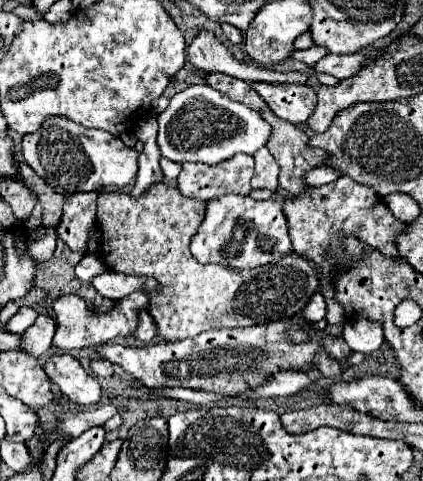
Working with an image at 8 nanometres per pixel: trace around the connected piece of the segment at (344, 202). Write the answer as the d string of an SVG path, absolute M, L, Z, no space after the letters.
M343 176L331 184L325 184L321 188L309 188L299 198L285 200L285 216L289 224L289 236L293 242L293 250L301 254L301 258L307 258L317 272L319 272L319 292L325 298L327 304L327 322L339 324L343 322L343 306L335 302L335 294L331 294L331 284L327 278L335 274L335 266L343 262L343 238L347 234L355 234L359 242L367 244L373 250L383 252L387 258L395 258L395 262L401 262L399 250L397 250L397 238L407 230L407 224L397 220L391 210L387 210L385 202L381 200L375 190L357 184L355 180Z

